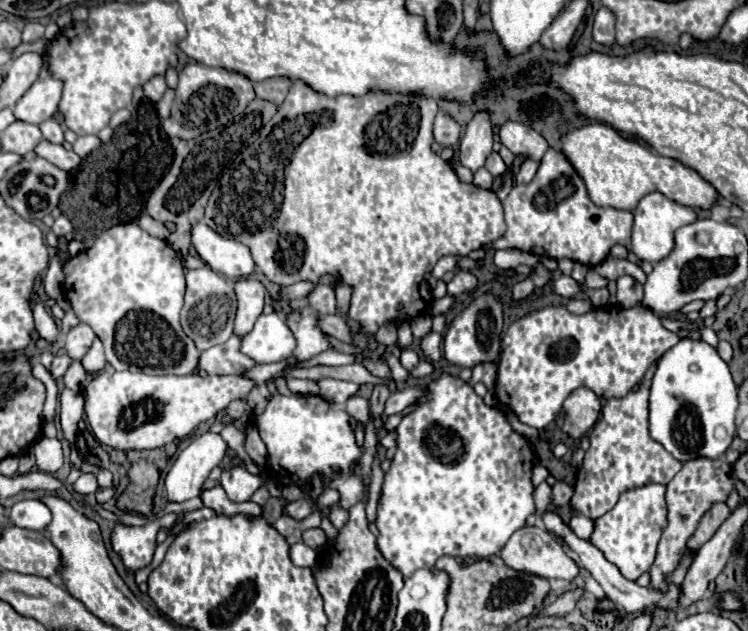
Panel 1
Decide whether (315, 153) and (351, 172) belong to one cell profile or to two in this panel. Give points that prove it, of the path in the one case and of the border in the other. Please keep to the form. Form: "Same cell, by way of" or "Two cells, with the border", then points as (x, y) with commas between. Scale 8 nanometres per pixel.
Same cell, by way of (340, 157)

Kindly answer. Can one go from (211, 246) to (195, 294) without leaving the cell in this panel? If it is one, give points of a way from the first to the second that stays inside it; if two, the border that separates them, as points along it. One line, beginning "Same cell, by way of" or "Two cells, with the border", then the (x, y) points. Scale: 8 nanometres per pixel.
Two cells, with the border (205, 264), (208, 264), (214, 271), (223, 274), (225, 278), (231, 278), (236, 280)

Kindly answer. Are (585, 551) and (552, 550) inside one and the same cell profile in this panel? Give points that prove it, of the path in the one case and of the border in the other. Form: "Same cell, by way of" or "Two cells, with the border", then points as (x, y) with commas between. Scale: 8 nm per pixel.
Two cells, with the border (540, 524), (565, 544), (583, 571)

